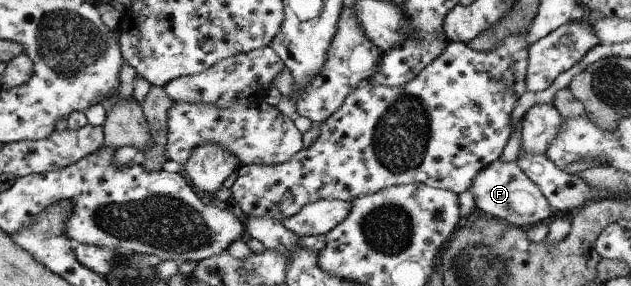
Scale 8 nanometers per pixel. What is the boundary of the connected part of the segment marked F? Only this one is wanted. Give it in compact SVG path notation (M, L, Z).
M495 160L474 177L469 190L475 197L479 213L506 221L511 226L527 229L555 216L539 186L524 174L516 162L500 163Z

